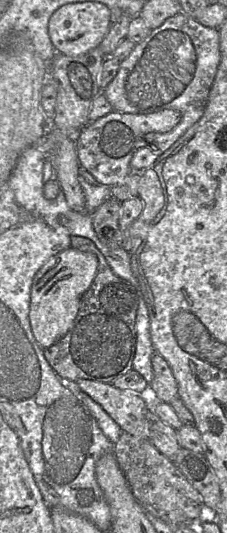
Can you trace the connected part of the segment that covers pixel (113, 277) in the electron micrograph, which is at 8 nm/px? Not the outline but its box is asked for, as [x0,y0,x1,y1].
[43,236,139,384]

